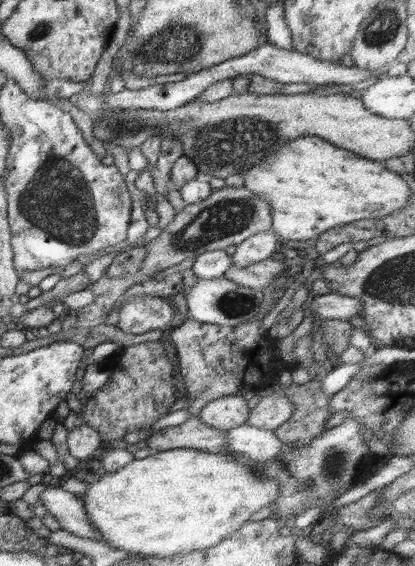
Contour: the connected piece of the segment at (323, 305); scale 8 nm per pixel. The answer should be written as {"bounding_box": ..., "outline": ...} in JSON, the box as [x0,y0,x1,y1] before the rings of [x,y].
{"bounding_box":[304,291,362,321],"outline":[[[331,291],[324,295],[311,296],[304,307],[308,307],[316,318],[349,321],[350,317],[358,316],[358,311],[362,309],[362,300]]]}

